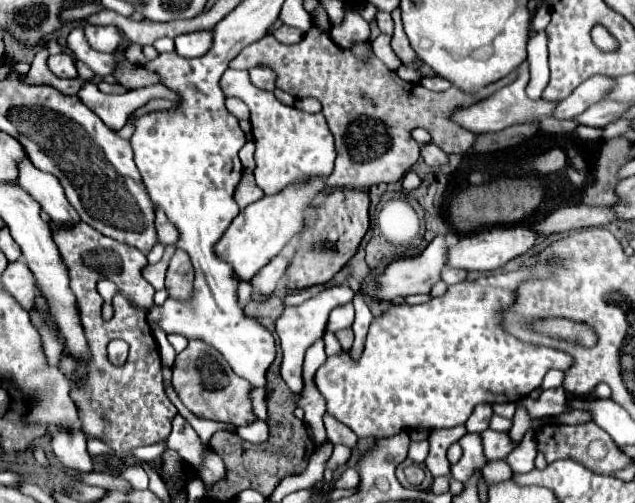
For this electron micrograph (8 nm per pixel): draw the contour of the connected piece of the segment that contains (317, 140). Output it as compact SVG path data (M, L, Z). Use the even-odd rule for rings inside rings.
M228 70L220 82L226 96L244 100L250 108L252 136L256 142L256 184L264 194L278 194L286 184L304 180L306 176L330 176L334 168L334 138L322 114L308 114L292 106L284 106L272 92L254 88L246 70Z

